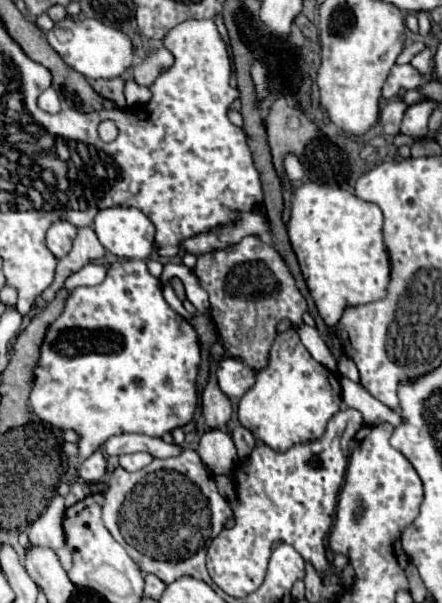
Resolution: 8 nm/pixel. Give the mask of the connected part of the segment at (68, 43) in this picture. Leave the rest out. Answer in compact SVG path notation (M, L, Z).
M66 16L64 20L56 22L46 36L48 36L48 44L62 56L62 60L72 70L86 76L88 80L116 78L122 76L132 66L132 44L128 36L116 28L104 26L98 20Z

